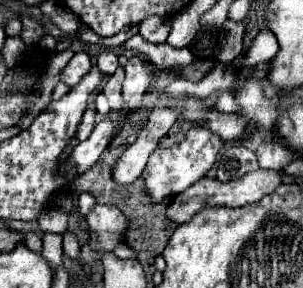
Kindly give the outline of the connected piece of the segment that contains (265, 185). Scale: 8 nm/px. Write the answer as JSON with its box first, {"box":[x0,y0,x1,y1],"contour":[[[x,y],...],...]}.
{"box":[166,170,282,224],"contour":[[[256,170],[246,174],[244,178],[238,178],[234,182],[218,182],[216,178],[202,178],[198,180],[194,186],[190,186],[190,190],[184,190],[182,194],[178,194],[172,204],[170,210],[166,210],[166,218],[170,218],[174,224],[186,224],[194,214],[198,214],[204,208],[216,208],[216,206],[226,206],[226,208],[240,208],[246,204],[254,204],[258,202],[262,196],[274,192],[282,182],[282,172],[274,172],[274,170]]]}

